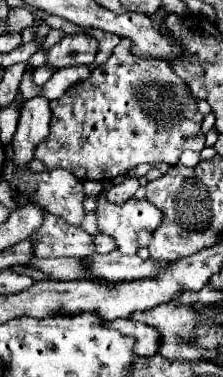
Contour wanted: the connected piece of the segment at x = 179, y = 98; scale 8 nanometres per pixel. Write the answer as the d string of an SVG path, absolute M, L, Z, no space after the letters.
M121 40L111 58L103 66L95 66L89 80L69 88L61 98L51 100L51 132L35 148L35 158L43 162L45 170L65 168L79 180L113 180L145 162L167 162L173 166L187 148L199 152L205 146L201 122L203 114L197 110L195 98L171 66L165 60L143 60L135 56L131 52L131 40Z

